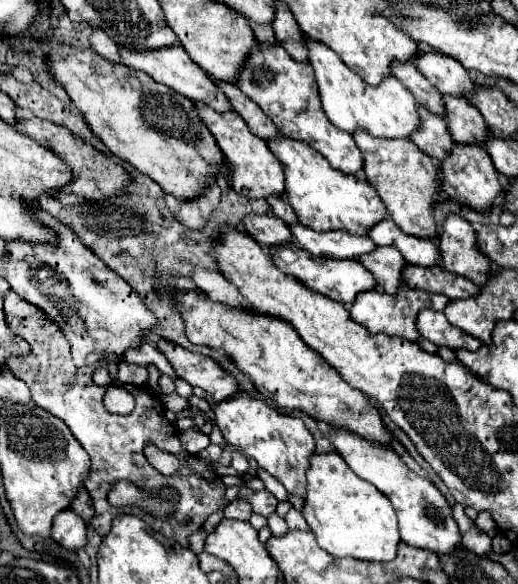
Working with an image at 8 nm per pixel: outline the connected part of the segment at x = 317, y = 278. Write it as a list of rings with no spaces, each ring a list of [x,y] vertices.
[[[295,248],[295,254],[297,258],[293,262],[283,262],[279,252],[275,250],[275,254],[271,256],[275,266],[289,274],[289,276],[295,276],[297,280],[301,280],[305,286],[313,288],[315,292],[319,294],[325,294],[329,296],[331,300],[335,302],[341,302],[341,304],[351,304],[353,302],[353,296],[357,296],[357,292],[363,292],[367,288],[375,288],[375,280],[371,276],[371,272],[367,272],[367,268],[363,268],[357,260],[335,260],[335,258],[317,258],[301,248]]]

